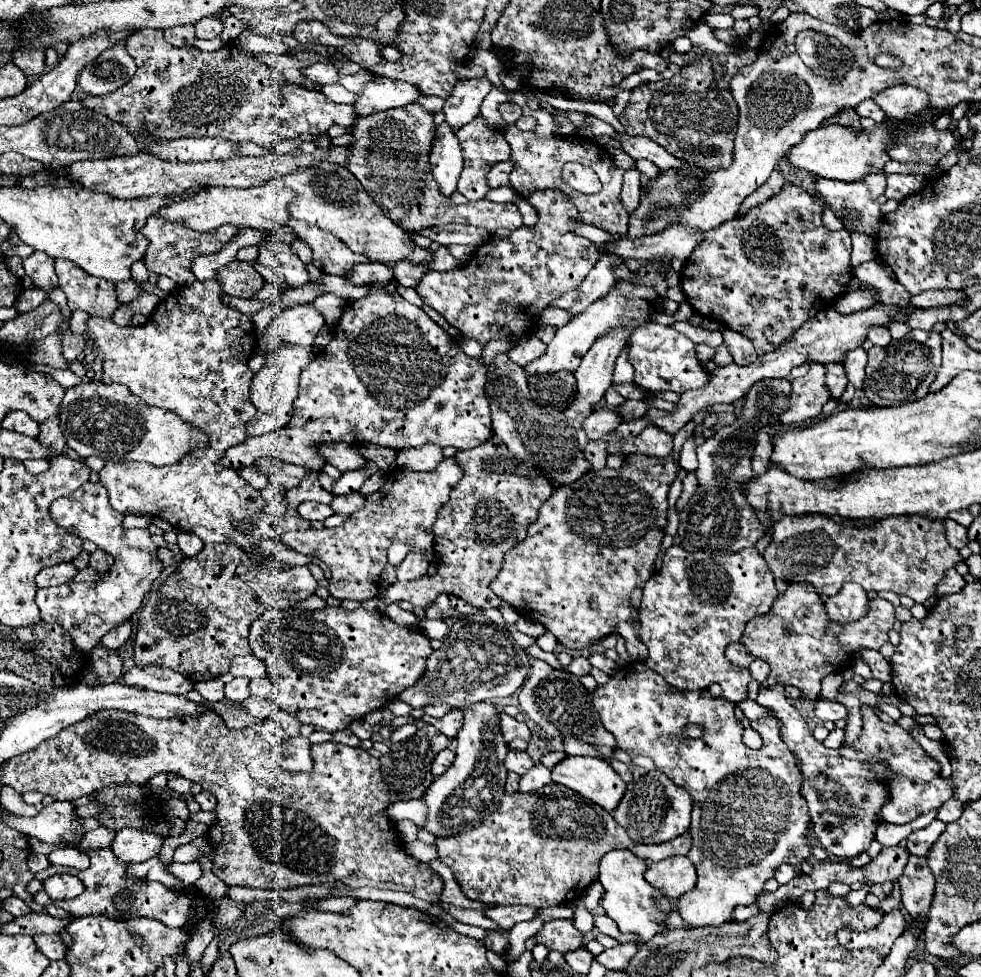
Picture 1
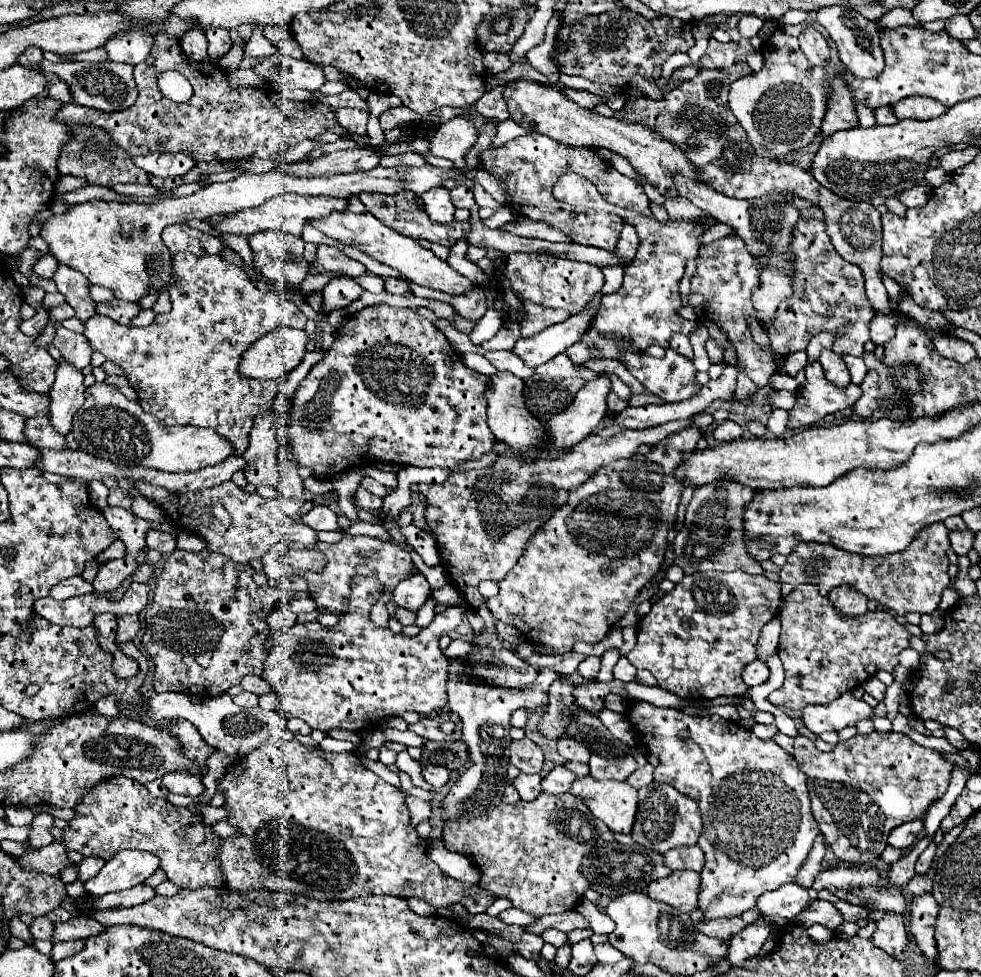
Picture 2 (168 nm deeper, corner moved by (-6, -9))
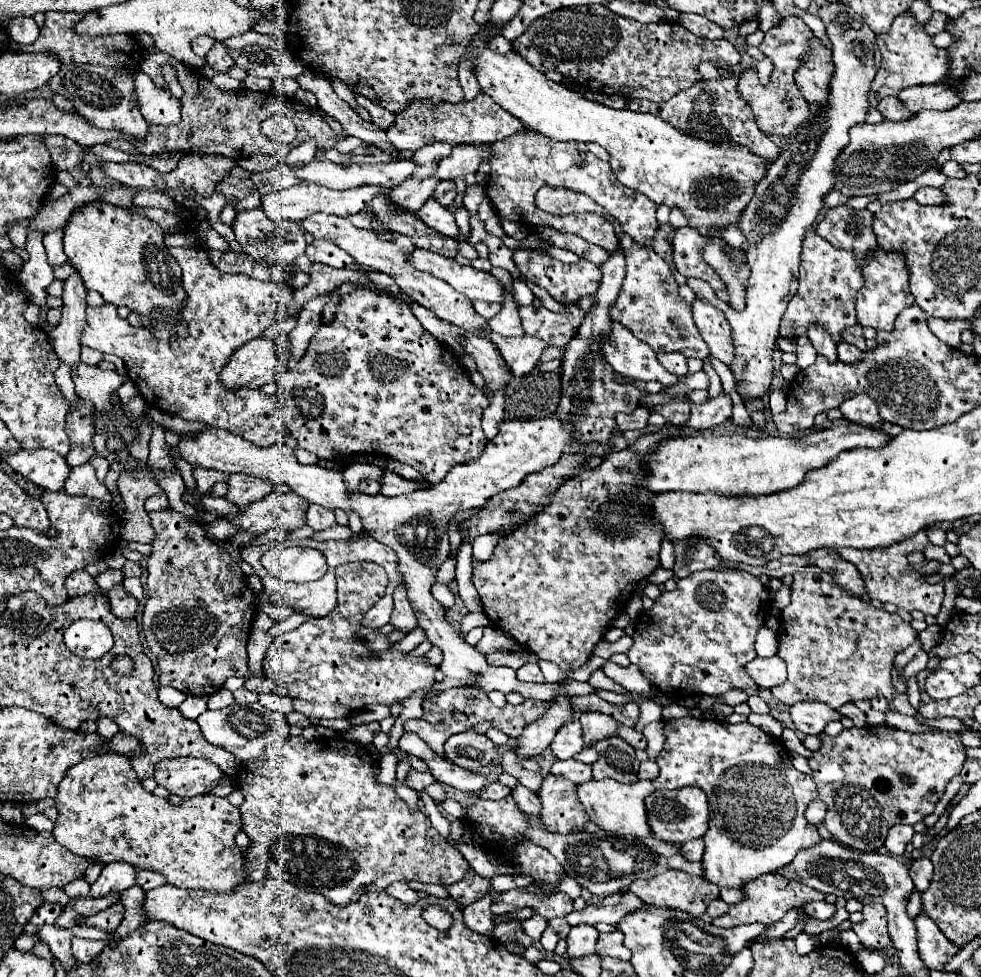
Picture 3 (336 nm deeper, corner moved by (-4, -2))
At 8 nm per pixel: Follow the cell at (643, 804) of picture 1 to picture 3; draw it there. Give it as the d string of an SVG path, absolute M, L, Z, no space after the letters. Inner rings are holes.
M686 786L680 790L656 790L646 798L646 808L648 808L648 822L652 828L652 834L658 840L682 844L688 840L702 838L708 830L710 810L708 810L706 794L700 788Z

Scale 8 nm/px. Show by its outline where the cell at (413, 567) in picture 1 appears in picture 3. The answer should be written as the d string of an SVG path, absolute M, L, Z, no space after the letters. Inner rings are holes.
M398 586L394 592L394 612L390 618L390 624L394 630L400 630L404 634L410 634L416 628L416 616L414 610L406 598L406 588Z

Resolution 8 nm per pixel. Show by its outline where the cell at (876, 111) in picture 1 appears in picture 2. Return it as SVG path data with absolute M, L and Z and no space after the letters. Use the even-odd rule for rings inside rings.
M878 107L878 109L874 109L874 115L876 115L878 125L894 125L898 121L892 113L892 107Z

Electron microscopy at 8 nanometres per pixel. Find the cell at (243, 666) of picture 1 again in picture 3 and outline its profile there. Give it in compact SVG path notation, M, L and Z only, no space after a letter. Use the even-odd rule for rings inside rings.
M246 678L244 688L248 688L250 692L256 692L256 694L274 692L274 684L268 678Z

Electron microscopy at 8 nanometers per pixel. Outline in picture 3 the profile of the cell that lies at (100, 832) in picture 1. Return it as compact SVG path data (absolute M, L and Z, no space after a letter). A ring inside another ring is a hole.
M86 878L74 880L72 884L68 884L68 886L64 888L64 892L68 894L68 898L86 898L86 896L88 896L88 890L90 890L90 886L88 886Z

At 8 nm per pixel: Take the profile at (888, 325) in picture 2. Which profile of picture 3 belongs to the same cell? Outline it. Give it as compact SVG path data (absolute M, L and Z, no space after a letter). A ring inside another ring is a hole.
M882 248L874 250L874 256L868 258L868 262L862 266L864 286L856 294L856 318L858 324L870 326L874 330L892 330L896 316L910 304L914 304L914 298L910 294L908 286L908 270L904 262L902 252L884 252Z

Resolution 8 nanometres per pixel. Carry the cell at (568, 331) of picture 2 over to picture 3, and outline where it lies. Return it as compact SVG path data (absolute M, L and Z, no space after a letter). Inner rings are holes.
M494 332L488 334L490 340L496 344L500 356L504 358L508 370L512 370L512 376L526 376L536 364L546 348L542 340L532 338L532 336L522 336L522 338L504 338Z

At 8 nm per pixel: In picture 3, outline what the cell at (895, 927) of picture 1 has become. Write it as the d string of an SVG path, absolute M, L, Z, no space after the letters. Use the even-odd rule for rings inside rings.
M864 904L862 922L854 924L852 930L858 934L866 948L882 950L890 944L890 934L886 928L886 908L882 904Z

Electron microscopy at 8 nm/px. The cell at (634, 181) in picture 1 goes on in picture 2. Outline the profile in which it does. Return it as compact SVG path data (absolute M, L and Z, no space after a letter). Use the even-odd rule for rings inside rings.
M624 223L620 241L616 245L616 253L622 261L630 261L630 259L634 259L636 251L638 251L638 233L634 231L632 223Z

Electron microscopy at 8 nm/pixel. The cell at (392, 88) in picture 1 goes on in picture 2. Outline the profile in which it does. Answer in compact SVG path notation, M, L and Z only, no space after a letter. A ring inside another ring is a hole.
M336 109L338 123L342 123L342 127L346 127L350 133L364 135L368 117L370 117L370 113L362 111L362 109Z

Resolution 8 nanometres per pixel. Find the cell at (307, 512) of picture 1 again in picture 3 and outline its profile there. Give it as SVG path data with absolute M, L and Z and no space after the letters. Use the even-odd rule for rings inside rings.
M310 504L308 514L306 514L306 524L308 524L310 528L314 528L314 530L326 530L326 528L332 528L332 526L336 526L334 512Z

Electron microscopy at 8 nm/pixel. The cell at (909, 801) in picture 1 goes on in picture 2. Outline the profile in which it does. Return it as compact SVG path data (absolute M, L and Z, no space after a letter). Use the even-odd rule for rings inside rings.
M926 815L918 817L918 819L912 819L908 823L902 823L898 827L894 827L894 831L890 831L890 837L888 837L888 845L896 847L896 849L904 849L904 847L912 847L916 843L916 837L920 833L920 829L924 827L924 819Z

